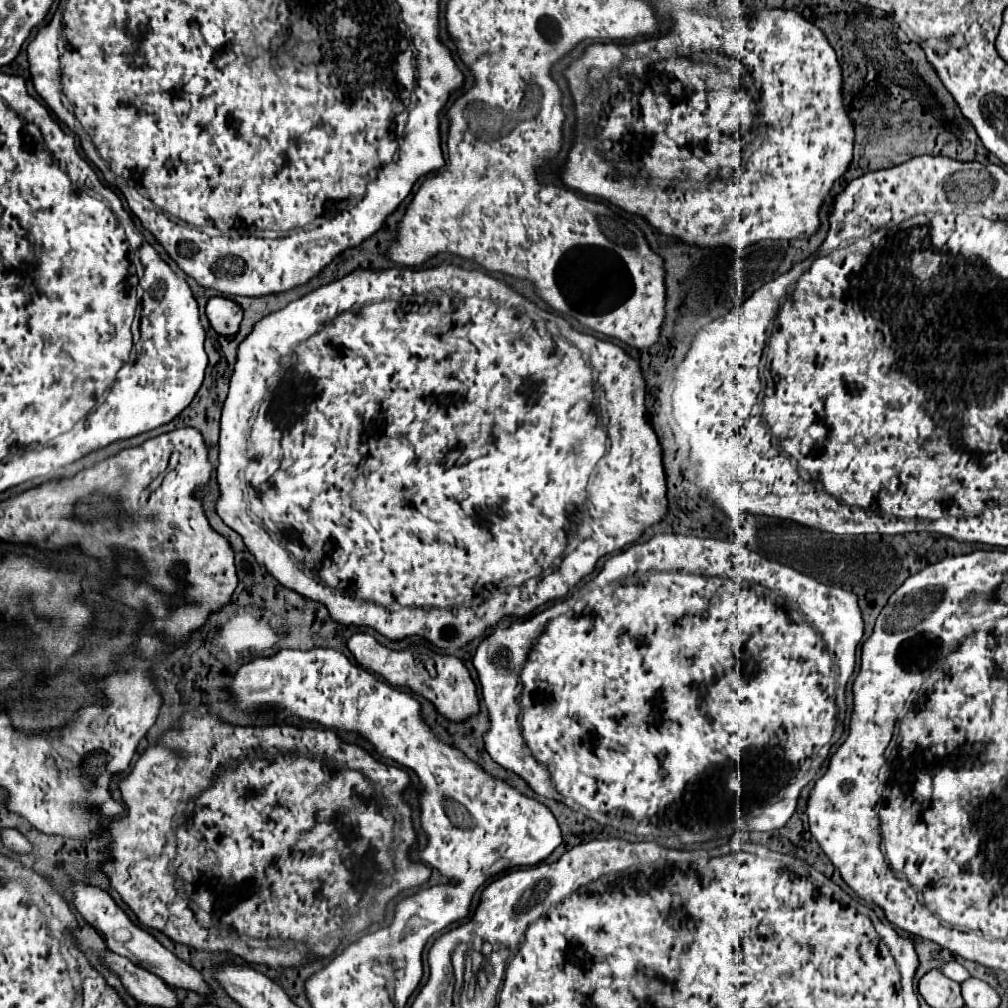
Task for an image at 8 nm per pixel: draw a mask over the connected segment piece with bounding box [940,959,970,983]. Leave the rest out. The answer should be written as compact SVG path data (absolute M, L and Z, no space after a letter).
M952 959L952 961L946 961L946 963L940 967L940 971L942 971L946 977L950 977L952 981L956 981L956 983L962 983L964 979L970 977L970 973L968 973L960 963L956 963L954 959Z

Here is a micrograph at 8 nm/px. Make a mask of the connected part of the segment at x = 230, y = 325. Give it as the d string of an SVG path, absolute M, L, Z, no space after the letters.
M212 297L206 303L206 315L210 325L220 335L234 335L242 321L242 309L228 297Z

